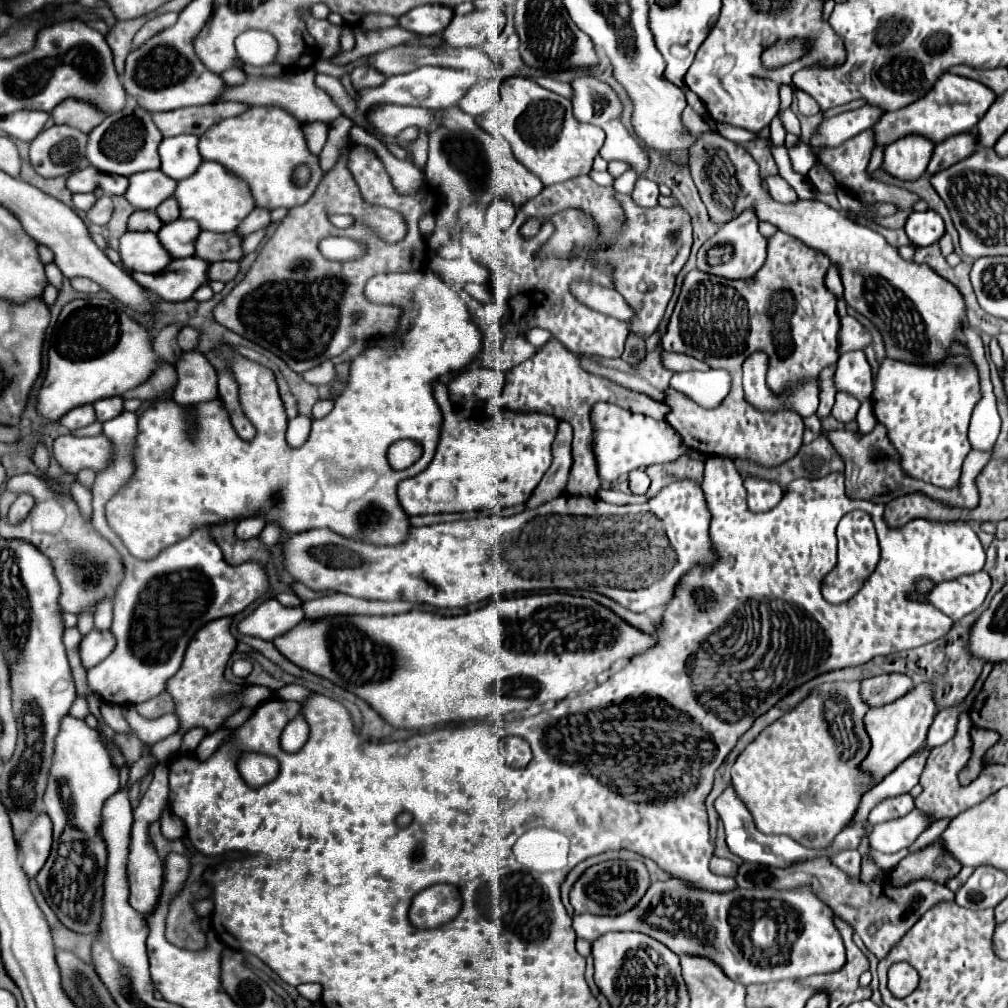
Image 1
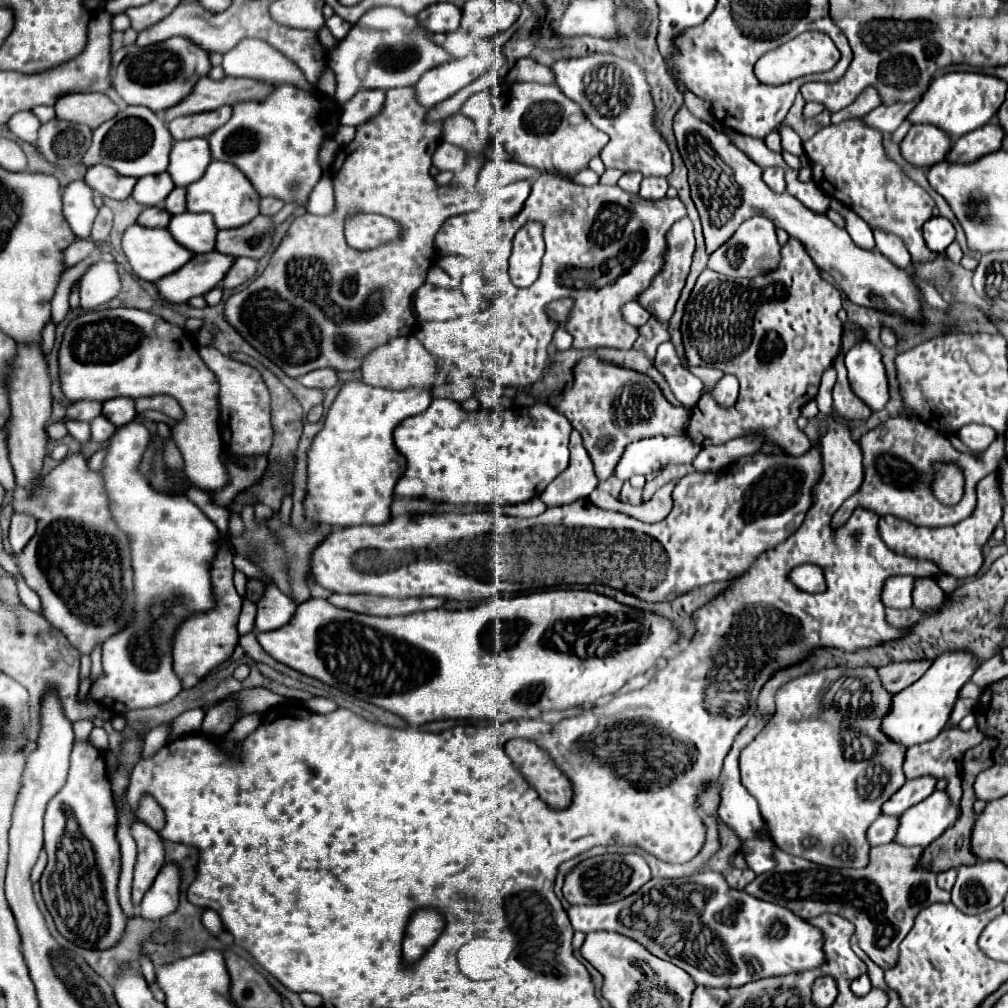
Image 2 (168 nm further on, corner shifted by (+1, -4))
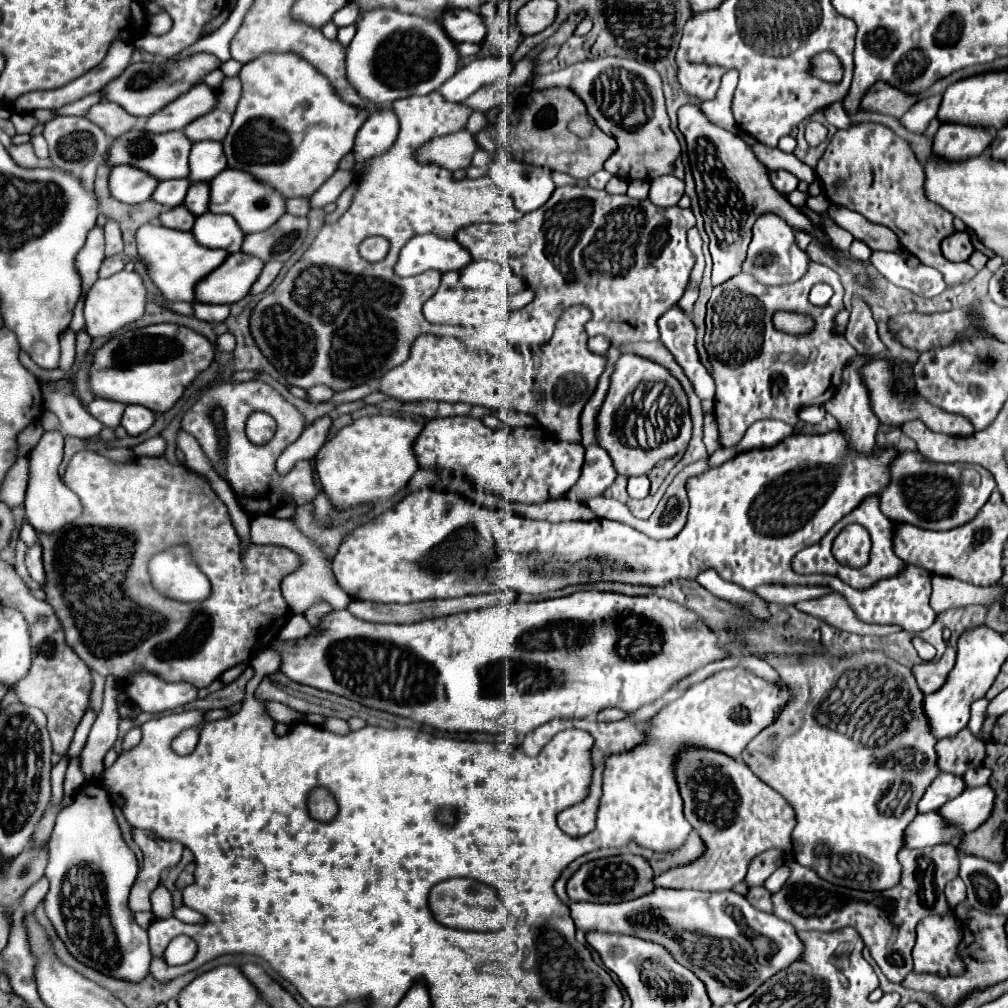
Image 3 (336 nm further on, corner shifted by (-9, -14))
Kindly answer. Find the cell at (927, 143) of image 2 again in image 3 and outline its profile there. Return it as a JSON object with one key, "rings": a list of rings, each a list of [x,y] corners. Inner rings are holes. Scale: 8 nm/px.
{"rings":[[[942,124],[934,136],[932,152],[946,162],[962,162],[988,150],[992,136],[988,132],[972,132],[958,124]]]}

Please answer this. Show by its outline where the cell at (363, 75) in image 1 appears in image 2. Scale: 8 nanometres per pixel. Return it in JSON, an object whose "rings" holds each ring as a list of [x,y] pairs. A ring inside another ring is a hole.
{"rings":[[[360,90],[352,100],[342,106],[340,124],[346,126],[360,126],[360,122],[368,122],[384,106],[384,92],[382,90]]]}

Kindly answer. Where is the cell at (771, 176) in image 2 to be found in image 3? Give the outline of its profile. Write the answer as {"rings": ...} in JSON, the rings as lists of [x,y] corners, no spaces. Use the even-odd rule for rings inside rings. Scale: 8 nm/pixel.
{"rings":[[[770,170],[770,180],[780,194],[790,194],[798,186],[798,178],[786,170]]]}

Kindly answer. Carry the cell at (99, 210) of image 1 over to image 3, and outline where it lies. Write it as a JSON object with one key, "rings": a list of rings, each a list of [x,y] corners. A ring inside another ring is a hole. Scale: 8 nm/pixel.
{"rings":[[[106,220],[104,226],[104,234],[106,234],[106,256],[114,256],[122,252],[122,232],[116,220]]]}

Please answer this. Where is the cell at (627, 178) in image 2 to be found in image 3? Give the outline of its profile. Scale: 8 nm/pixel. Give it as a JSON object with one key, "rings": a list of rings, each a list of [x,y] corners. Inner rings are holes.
{"rings":[[[630,180],[628,182],[628,196],[630,198],[648,198],[648,182]]]}

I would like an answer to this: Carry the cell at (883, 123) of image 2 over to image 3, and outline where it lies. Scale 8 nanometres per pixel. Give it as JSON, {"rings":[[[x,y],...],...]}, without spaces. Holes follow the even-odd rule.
{"rings":[[[928,96],[928,98],[922,98],[916,106],[912,106],[912,108],[900,118],[900,124],[902,124],[908,132],[922,134],[922,132],[928,128],[930,120],[936,118],[940,100],[942,100],[942,96]]]}

